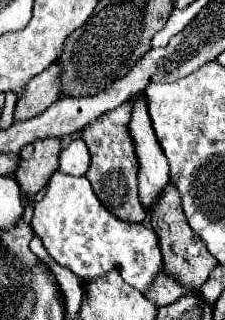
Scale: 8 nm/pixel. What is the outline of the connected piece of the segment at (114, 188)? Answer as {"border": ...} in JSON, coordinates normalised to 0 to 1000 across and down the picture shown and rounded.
{"border":[[[609,291],[582,316],[547,322],[511,347],[449,359],[431,378],[396,384],[369,403],[369,441],[387,447],[396,478],[404,478],[404,522],[378,553],[396,559],[431,622],[449,628],[449,641],[476,659],[493,659],[538,691],[591,697],[631,697],[653,678],[653,659],[627,641],[618,609],[609,609],[609,528],[618,528],[618,516],[609,516],[609,491],[591,478],[591,441],[582,441],[582,422],[564,403],[591,316],[618,309],[627,297],[636,291]]]}

